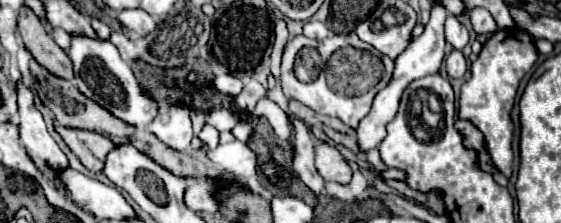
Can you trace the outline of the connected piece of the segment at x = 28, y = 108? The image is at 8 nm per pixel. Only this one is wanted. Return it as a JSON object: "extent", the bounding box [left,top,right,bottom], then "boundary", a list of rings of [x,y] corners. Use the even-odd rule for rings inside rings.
{"extent":[17,80,69,168],"boundary":[[[23,80],[17,82],[17,104],[19,104],[19,118],[21,118],[19,136],[29,158],[37,164],[47,162],[49,166],[65,168],[69,162],[61,152],[61,148],[51,138],[51,134],[47,132],[45,120],[41,112],[35,108],[35,94]]]}

